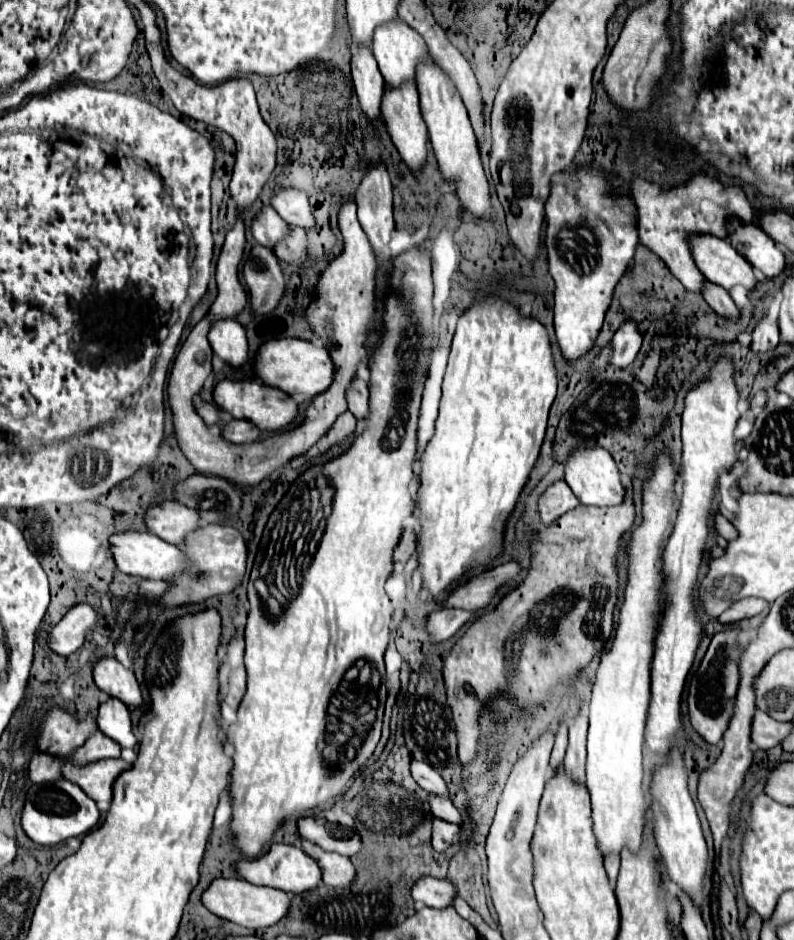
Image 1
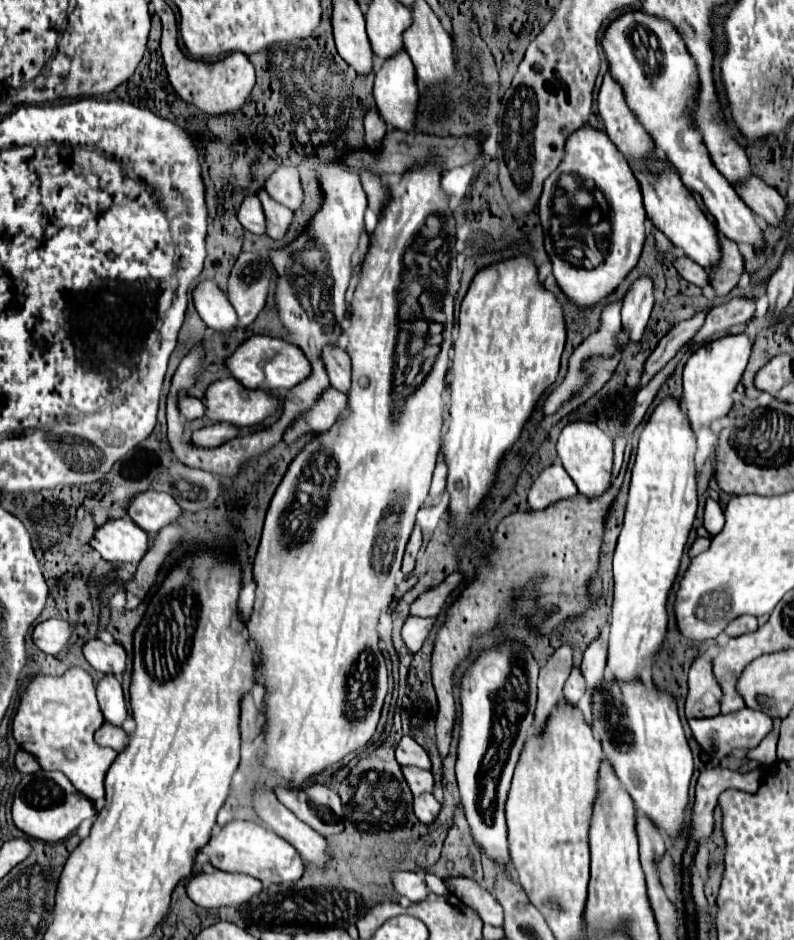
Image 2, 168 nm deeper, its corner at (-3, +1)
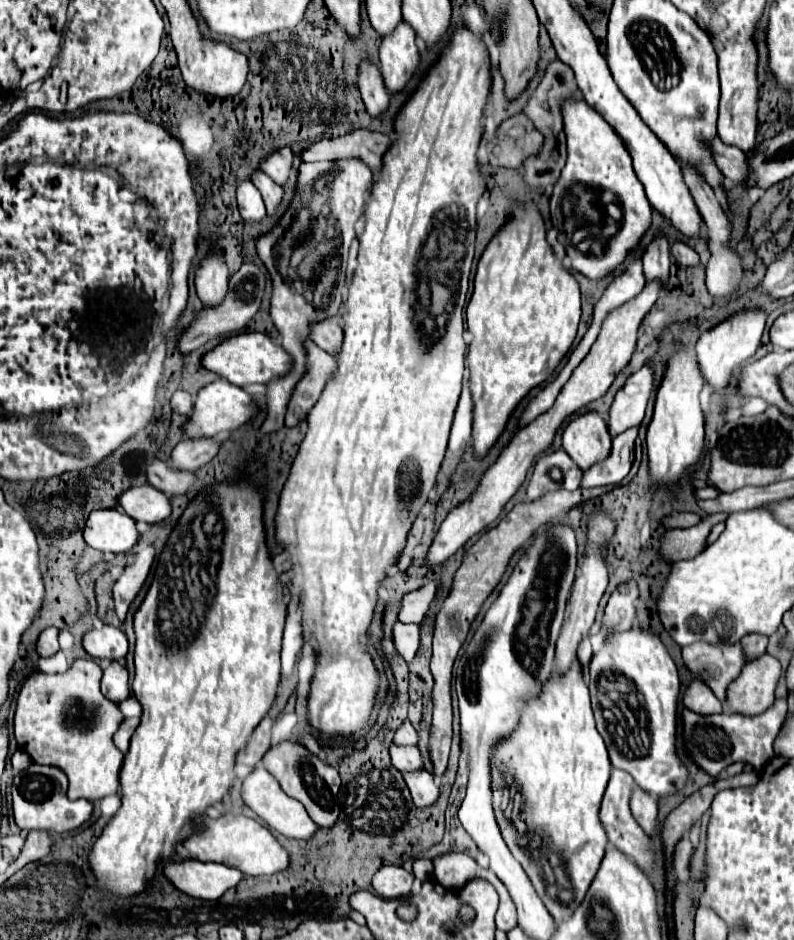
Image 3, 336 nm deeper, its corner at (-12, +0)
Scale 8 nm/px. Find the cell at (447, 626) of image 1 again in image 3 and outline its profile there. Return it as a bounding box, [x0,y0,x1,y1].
[393,621,419,663]

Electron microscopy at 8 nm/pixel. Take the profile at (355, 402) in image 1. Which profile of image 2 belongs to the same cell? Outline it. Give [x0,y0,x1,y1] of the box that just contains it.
[322,344,350,394]

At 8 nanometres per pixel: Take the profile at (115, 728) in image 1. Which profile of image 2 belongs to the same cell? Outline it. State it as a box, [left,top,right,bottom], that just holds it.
[96,674,128,724]

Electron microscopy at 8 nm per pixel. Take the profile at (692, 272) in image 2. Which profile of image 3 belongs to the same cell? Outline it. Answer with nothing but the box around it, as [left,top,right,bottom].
[671,241,701,267]

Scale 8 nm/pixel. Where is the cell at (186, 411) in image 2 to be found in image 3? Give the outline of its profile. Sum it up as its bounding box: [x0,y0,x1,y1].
[171,391,195,415]

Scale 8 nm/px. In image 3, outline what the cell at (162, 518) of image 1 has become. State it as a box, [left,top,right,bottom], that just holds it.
[119,485,171,523]

